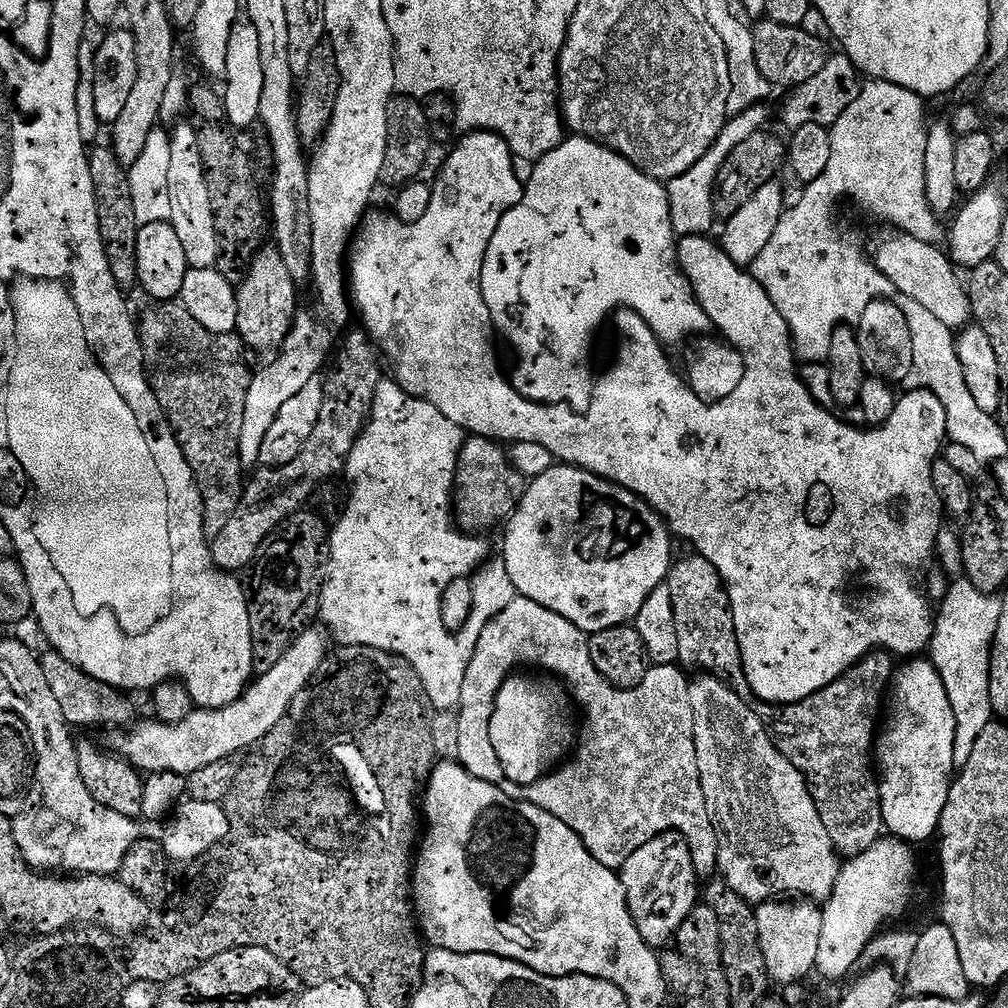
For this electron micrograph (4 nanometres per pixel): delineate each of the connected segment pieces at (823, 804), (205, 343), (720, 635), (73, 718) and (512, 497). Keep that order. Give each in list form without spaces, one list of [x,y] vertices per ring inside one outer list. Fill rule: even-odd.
[[[865,658],[849,672],[838,677],[832,687],[815,692],[810,698],[801,700],[795,705],[796,717],[784,728],[784,744],[782,751],[804,776],[808,790],[811,792],[818,814],[822,818],[822,826],[826,826],[826,834],[830,834],[830,842],[841,857],[851,858],[870,850],[874,842],[878,842],[886,832],[882,818],[882,802],[877,773],[874,771],[874,741],[878,736],[876,715],[882,712],[882,696],[880,691],[887,689],[894,675],[893,665],[888,665],[880,658]]]
[[[152,302],[149,305],[149,308],[141,316],[138,316],[140,345],[144,351],[144,370],[148,377],[148,385],[152,387],[153,394],[158,398],[164,416],[172,428],[172,433],[176,435],[178,446],[184,451],[186,462],[198,482],[198,490],[202,494],[202,506],[204,507],[204,532],[211,538],[217,536],[224,529],[226,522],[230,522],[230,518],[234,518],[234,510],[238,510],[240,500],[244,496],[246,470],[240,464],[240,439],[242,438],[242,418],[246,414],[246,390],[250,390],[253,373],[248,372],[248,364],[244,361],[244,356],[246,357],[245,345],[238,335],[211,333],[210,330],[204,329],[199,322],[196,322],[190,311],[186,310],[180,302]]]
[[[691,555],[685,560],[677,559],[673,563],[666,581],[678,630],[679,663],[685,669],[700,668],[696,670],[717,676],[729,686],[743,685],[744,663],[734,630],[734,614],[728,601],[728,592],[724,588],[724,579],[706,557]]]
[[[48,650],[48,653],[43,653],[40,665],[46,674],[46,683],[50,685],[54,698],[58,698],[58,706],[62,706],[62,714],[66,714],[68,724],[77,729],[116,727],[119,729],[121,726],[131,725],[137,719],[135,706],[128,701],[131,699],[121,689],[111,688],[109,684],[98,682],[81,668],[66,662],[62,654]]]
[[[484,436],[465,439],[456,467],[454,520],[465,534],[488,534],[491,528],[505,523],[516,513],[526,487],[525,476],[512,465],[509,453],[499,443]]]

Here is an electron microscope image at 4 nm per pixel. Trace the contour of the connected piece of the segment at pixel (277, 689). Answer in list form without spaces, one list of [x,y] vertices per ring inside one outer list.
[[[312,631],[303,632],[292,643],[282,662],[278,662],[274,670],[263,673],[241,699],[224,708],[193,710],[185,720],[177,724],[162,724],[155,718],[149,718],[145,724],[133,723],[127,730],[119,733],[121,736],[116,740],[115,755],[127,760],[133,768],[144,774],[177,772],[186,778],[194,770],[210,766],[210,762],[235,757],[235,752],[240,752],[251,744],[252,747],[259,745],[264,736],[270,734],[270,730],[274,730],[278,722],[282,722],[300,691],[317,679],[316,671],[324,664],[324,655],[328,652],[328,644],[330,645],[329,637],[323,631]]]

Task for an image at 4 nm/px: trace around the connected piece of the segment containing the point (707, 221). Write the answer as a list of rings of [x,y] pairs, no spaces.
[[[763,103],[756,104],[744,113],[731,117],[725,124],[722,134],[718,134],[718,138],[710,146],[710,150],[706,150],[706,154],[702,154],[702,158],[698,158],[698,162],[694,162],[694,166],[686,170],[686,174],[678,174],[678,178],[667,181],[670,222],[677,237],[708,236],[711,233],[712,223],[717,223],[718,220],[714,198],[718,174],[726,158],[730,158],[734,146],[742,146],[746,138],[750,138],[755,132],[763,132],[769,127],[768,112],[765,108]]]

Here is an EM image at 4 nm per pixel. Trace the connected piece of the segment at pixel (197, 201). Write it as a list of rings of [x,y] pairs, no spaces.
[[[177,123],[168,137],[170,144],[170,218],[168,223],[174,226],[178,239],[182,241],[182,250],[186,254],[189,268],[216,268],[221,259],[220,243],[216,237],[216,219],[214,208],[210,206],[210,190],[206,190],[206,170],[202,166],[202,154],[198,154],[198,138],[189,123]]]

